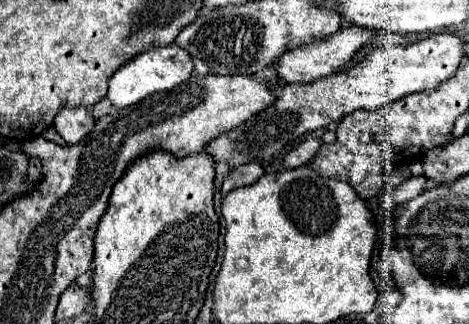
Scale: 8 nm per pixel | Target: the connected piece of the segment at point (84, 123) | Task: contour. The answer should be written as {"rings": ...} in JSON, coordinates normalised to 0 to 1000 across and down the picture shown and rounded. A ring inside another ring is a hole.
{"rings":[[[160,330],[160,336],[130,336],[122,355],[117,355],[117,373],[113,373],[113,392],[117,404],[147,441],[147,448],[160,448],[168,441],[190,404],[194,392],[203,386],[203,367],[194,361],[190,336],[186,330]]]}

